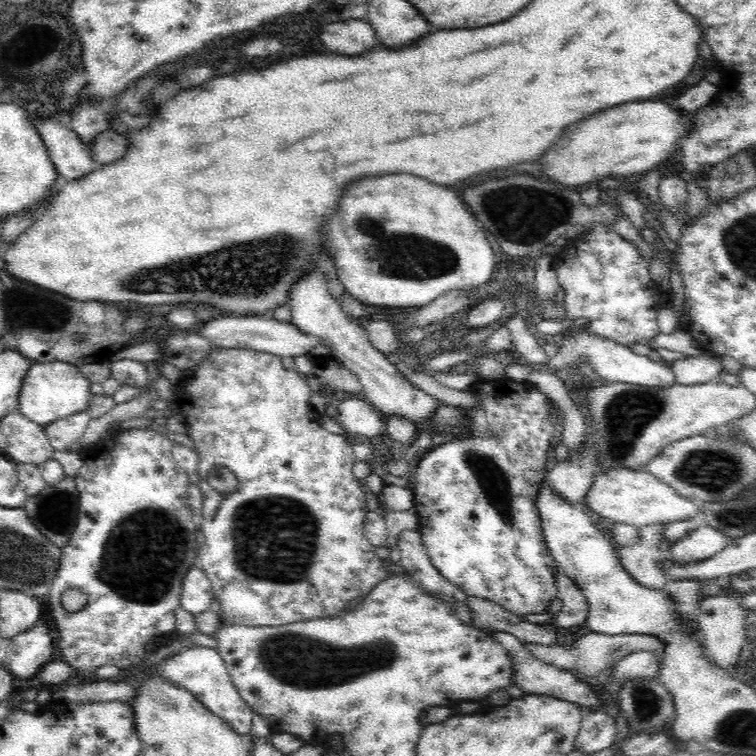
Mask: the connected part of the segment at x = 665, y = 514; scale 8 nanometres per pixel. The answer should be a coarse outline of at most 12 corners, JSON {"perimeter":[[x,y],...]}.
{"perimeter":[[645,469],[601,471],[596,514],[638,528],[700,519],[702,508]]}

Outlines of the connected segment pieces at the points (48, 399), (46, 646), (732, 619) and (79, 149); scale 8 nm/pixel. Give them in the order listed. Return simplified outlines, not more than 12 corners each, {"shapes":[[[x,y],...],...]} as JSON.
{"shapes":[[[33,363],[18,411],[45,427],[87,410],[80,367]],[[44,620],[11,638],[4,666],[30,678],[56,656]],[[743,593],[694,608],[708,661],[736,677],[748,609]],[[35,119],[59,176],[68,181],[98,168],[66,121]]]}

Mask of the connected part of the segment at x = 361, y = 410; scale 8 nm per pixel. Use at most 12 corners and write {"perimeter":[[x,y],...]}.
{"perimeter":[[360,395],[338,403],[346,432],[372,438],[384,428],[378,411]]}

